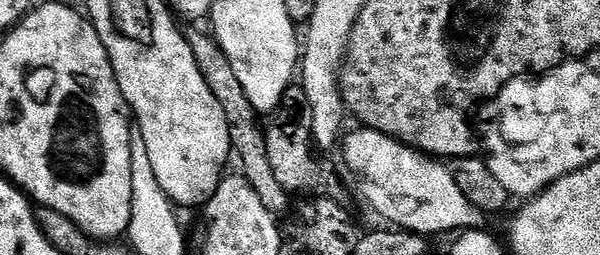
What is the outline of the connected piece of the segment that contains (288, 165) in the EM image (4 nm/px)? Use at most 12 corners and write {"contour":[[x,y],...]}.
{"contour":[[299,83],[264,130],[275,180],[290,195],[346,200],[313,158],[311,111]]}

